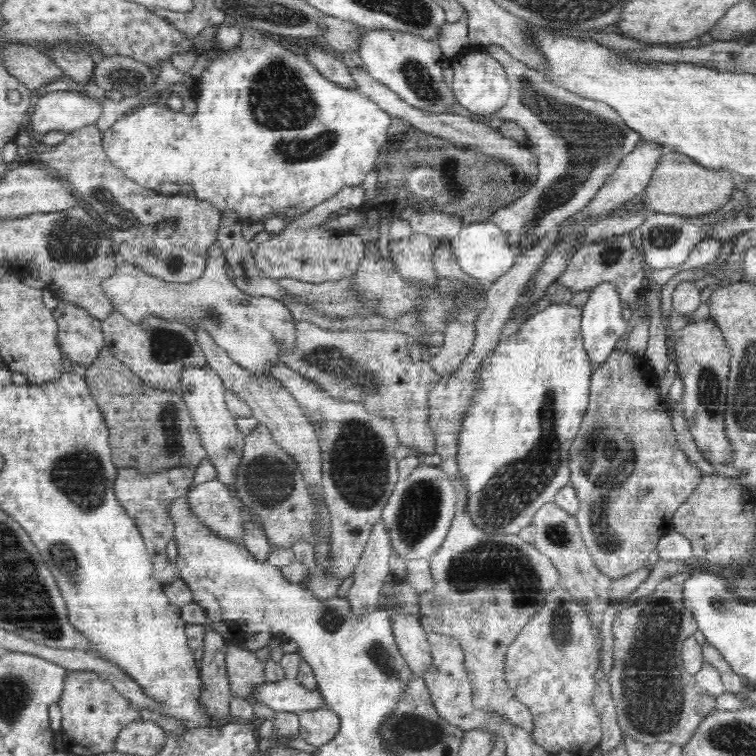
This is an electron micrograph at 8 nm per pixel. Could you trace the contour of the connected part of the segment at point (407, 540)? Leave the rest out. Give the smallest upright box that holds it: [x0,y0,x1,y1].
[381,464,457,560]

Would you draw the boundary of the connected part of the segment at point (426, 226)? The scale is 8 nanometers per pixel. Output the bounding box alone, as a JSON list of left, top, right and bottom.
[400,207,462,244]

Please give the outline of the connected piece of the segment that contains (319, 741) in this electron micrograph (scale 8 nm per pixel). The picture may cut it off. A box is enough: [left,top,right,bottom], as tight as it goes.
[298,708,340,746]

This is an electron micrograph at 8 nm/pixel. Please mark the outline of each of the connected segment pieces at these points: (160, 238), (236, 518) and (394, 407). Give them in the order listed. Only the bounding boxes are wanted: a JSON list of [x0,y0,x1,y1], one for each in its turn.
[[39,124,221,283],[186,479,245,542],[280,321,440,456]]

